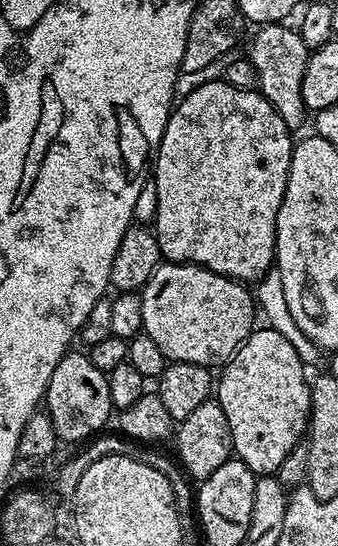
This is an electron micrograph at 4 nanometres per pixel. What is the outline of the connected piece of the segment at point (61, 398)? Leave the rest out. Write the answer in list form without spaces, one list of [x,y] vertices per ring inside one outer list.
[[[76,350],[66,352],[59,366],[55,366],[51,374],[51,382],[45,391],[43,408],[49,413],[51,422],[55,426],[58,441],[81,440],[80,442],[85,442],[96,437],[104,429],[101,427],[108,420],[110,423],[111,413],[114,411],[108,375],[100,372],[90,362],[88,355],[81,353],[80,356]]]

